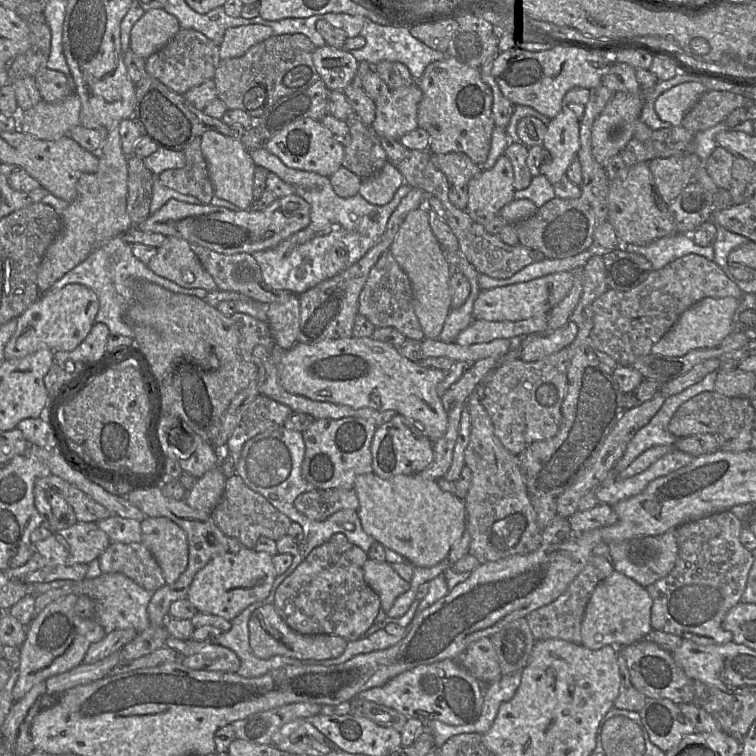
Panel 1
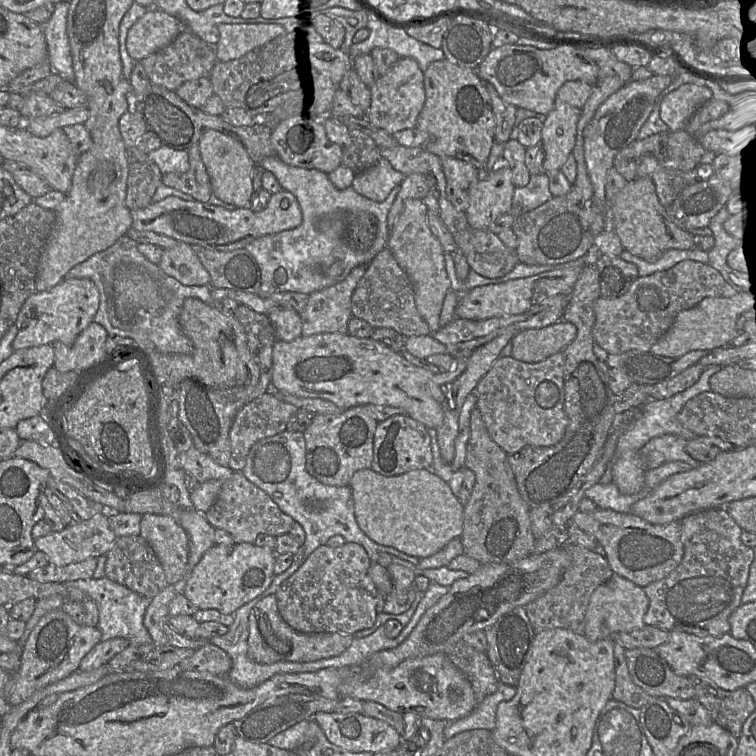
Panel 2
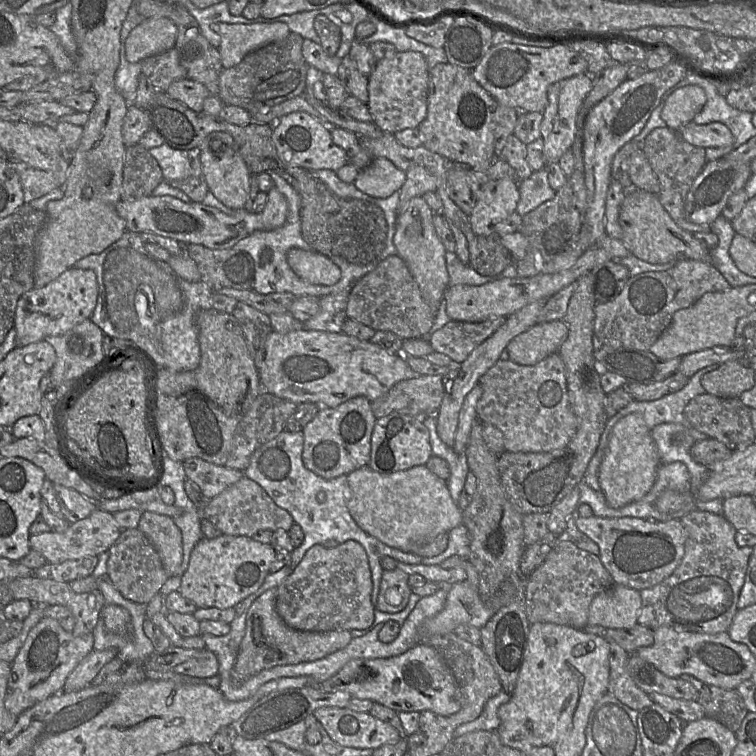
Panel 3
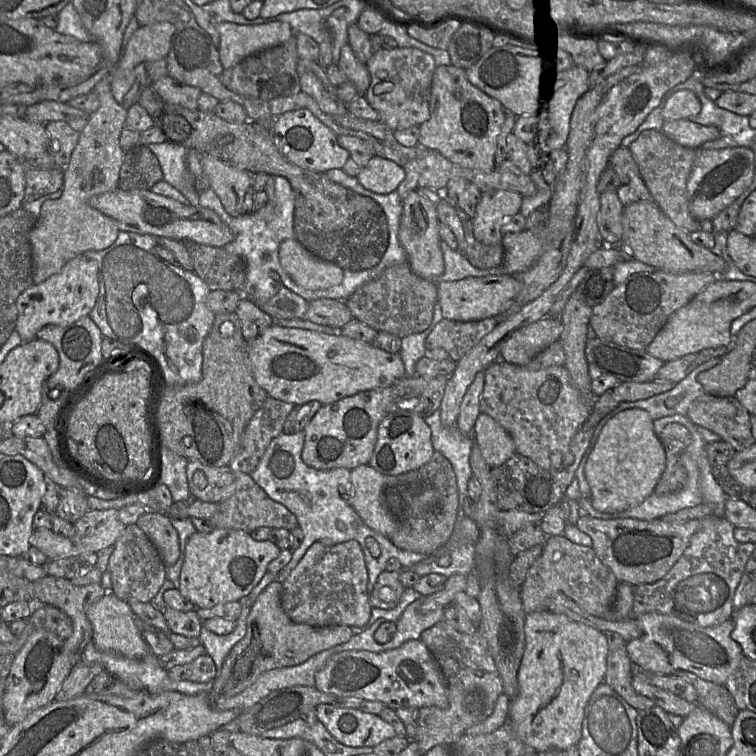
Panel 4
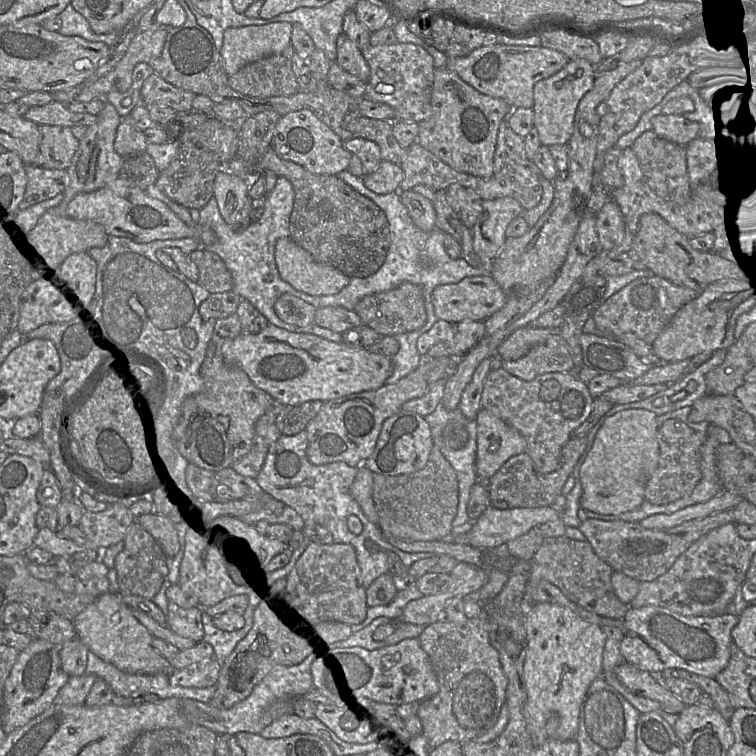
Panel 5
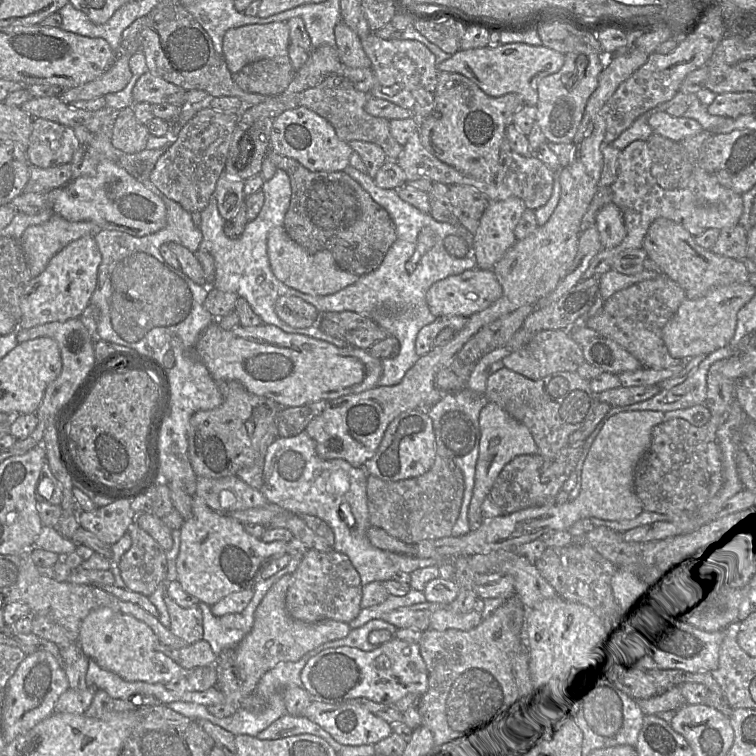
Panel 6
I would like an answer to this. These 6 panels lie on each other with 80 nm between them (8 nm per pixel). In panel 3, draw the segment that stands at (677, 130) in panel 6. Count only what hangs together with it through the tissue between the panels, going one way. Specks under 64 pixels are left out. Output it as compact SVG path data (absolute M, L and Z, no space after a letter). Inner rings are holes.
M691 121L682 126L678 132L686 142L704 149L729 146L734 142L732 132L721 122L699 125Z

